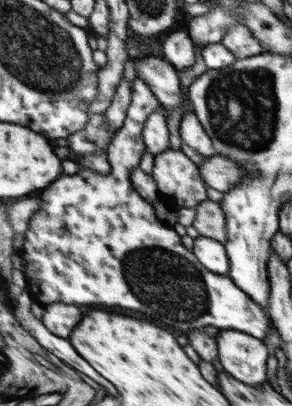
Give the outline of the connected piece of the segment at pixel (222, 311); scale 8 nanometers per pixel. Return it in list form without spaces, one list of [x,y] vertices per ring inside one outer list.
[[[136,75],[132,83],[132,104],[128,108],[128,115],[126,118],[126,123],[124,127],[118,130],[114,140],[112,140],[110,146],[107,148],[109,153],[109,162],[111,163],[112,171],[110,175],[100,175],[99,173],[93,173],[92,170],[82,168],[78,170],[75,175],[72,176],[62,176],[58,178],[50,190],[46,188],[46,192],[42,192],[40,200],[40,208],[34,212],[32,218],[29,220],[29,225],[27,228],[26,244],[22,249],[21,255],[24,260],[24,276],[27,280],[26,290],[32,295],[33,300],[41,303],[44,306],[49,304],[54,304],[58,302],[64,302],[66,304],[78,304],[78,306],[98,306],[98,304],[106,304],[106,306],[120,306],[120,308],[130,308],[130,310],[138,310],[138,312],[144,312],[146,318],[162,328],[176,328],[176,330],[192,330],[201,329],[204,326],[214,326],[214,328],[221,330],[231,330],[238,331],[243,333],[249,333],[250,336],[257,337],[258,340],[263,341],[263,338],[267,335],[269,330],[270,318],[266,314],[261,305],[257,302],[254,302],[250,297],[247,296],[245,292],[242,292],[241,288],[238,288],[237,285],[233,283],[233,280],[230,280],[230,277],[226,275],[219,275],[218,273],[210,272],[209,269],[204,268],[200,261],[193,255],[193,252],[186,250],[180,240],[178,240],[178,234],[172,230],[172,226],[164,224],[160,221],[160,218],[156,216],[154,212],[154,206],[152,203],[145,199],[137,191],[137,188],[133,183],[133,169],[140,166],[140,160],[144,158],[144,150],[147,150],[146,144],[144,143],[143,131],[148,122],[148,118],[160,108],[161,103],[158,100],[158,97],[154,95],[152,89],[145,83],[143,78],[140,78]]]

